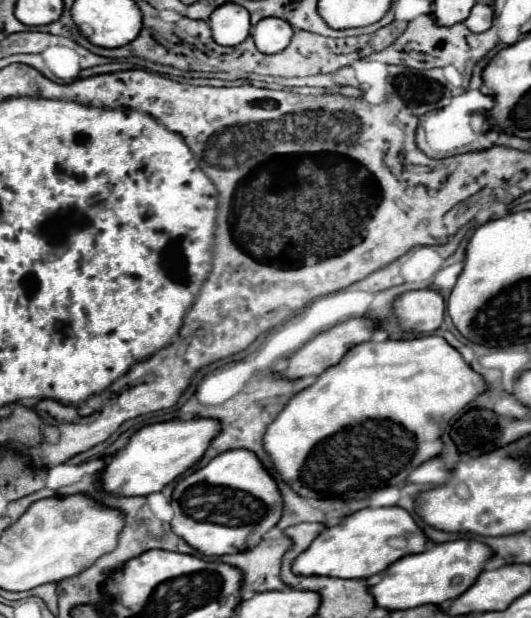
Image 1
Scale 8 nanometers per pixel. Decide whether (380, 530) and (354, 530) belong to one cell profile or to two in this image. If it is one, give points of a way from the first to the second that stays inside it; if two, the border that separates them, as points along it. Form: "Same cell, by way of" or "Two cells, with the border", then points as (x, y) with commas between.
Same cell, by way of (367, 529)

